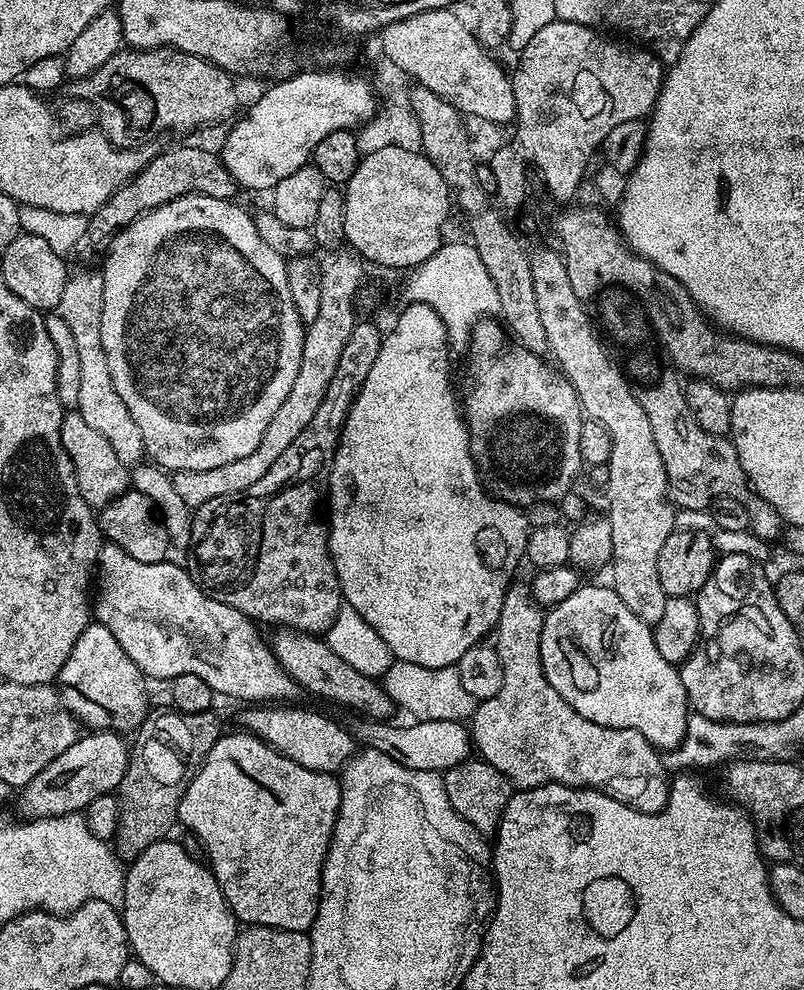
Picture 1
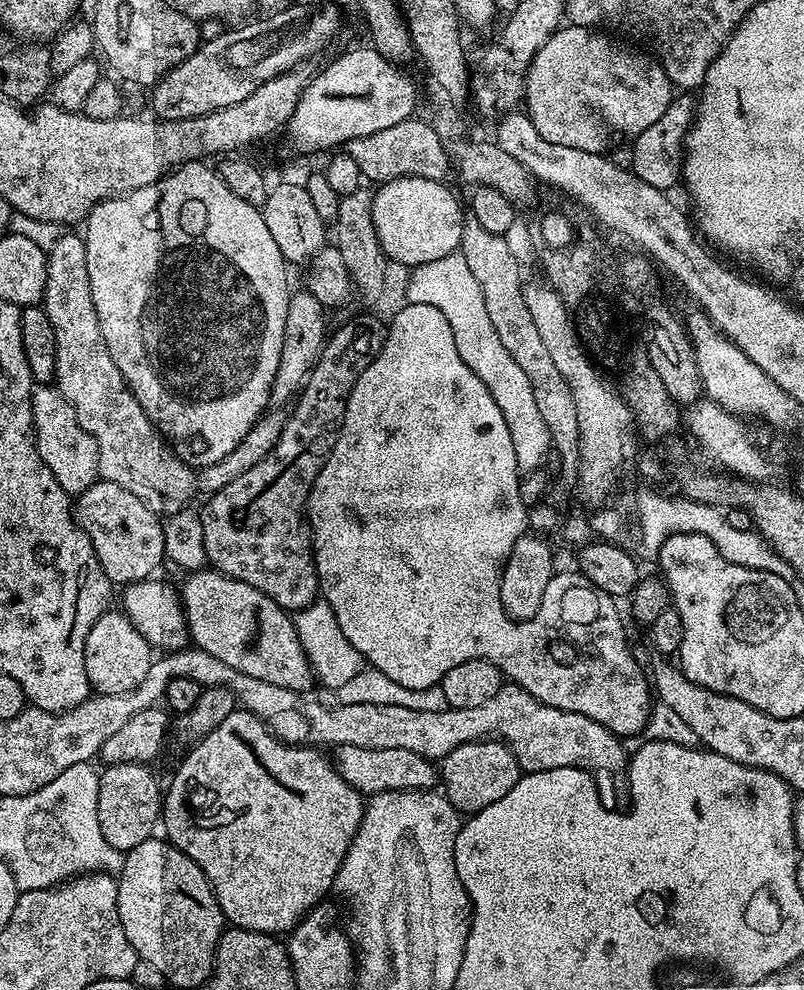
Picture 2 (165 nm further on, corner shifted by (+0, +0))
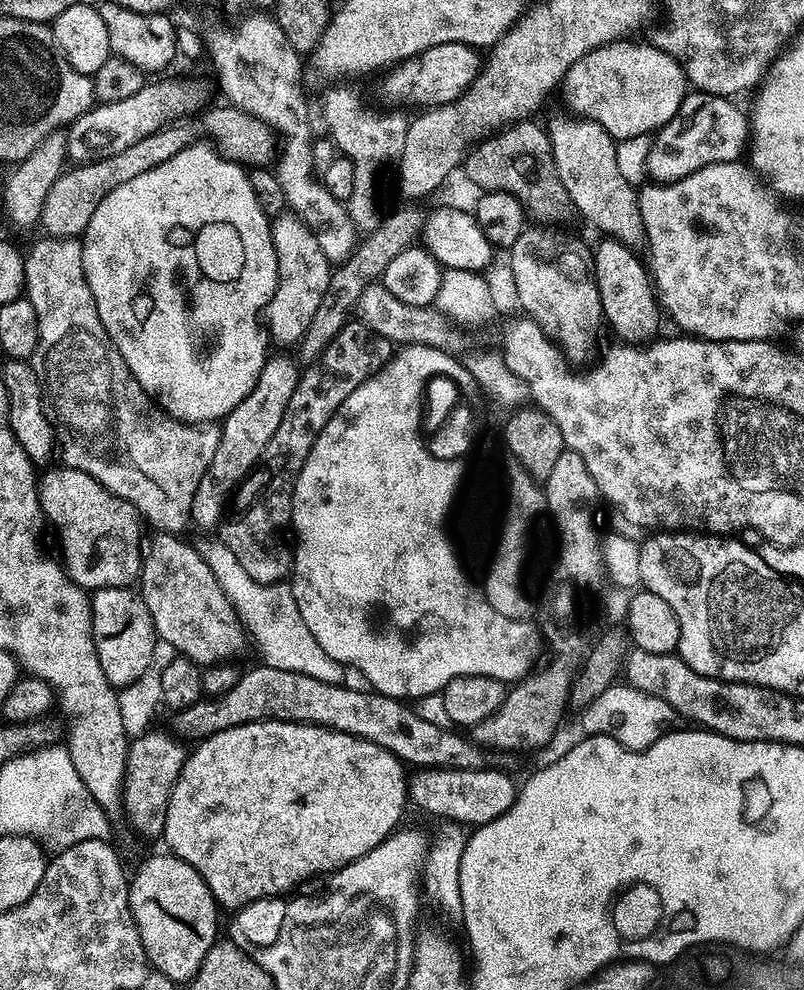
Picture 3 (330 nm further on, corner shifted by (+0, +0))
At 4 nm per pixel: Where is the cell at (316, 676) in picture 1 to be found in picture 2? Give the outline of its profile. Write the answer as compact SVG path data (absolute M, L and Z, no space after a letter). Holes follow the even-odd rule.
M201 570L187 577L184 588L179 589L180 602L184 605L184 620L188 624L188 635L195 647L206 650L226 666L234 666L242 674L250 674L250 678L258 678L262 682L270 682L270 686L286 686L286 690L294 690L301 694L311 693L314 685L312 667L298 642L296 621L283 608L278 607L262 590L254 590L254 586L246 586L246 582L238 582L226 574L215 570Z

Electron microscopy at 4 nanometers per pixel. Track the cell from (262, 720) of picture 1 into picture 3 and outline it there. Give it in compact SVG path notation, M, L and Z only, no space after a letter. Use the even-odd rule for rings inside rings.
M491 766L482 768L422 768L413 771L413 776L407 781L409 801L417 804L424 812L436 816L441 821L452 820L465 826L479 826L498 818L510 808L516 800L517 781L512 781L504 772L495 772Z

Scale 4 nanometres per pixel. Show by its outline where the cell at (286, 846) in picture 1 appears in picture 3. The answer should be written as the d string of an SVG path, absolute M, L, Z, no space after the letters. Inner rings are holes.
M259 720L242 726L234 726L230 730L222 730L210 738L199 741L196 748L187 753L182 770L172 787L170 802L166 810L163 843L168 843L167 851L173 856L182 858L194 870L198 870L200 877L206 882L210 894L216 899L221 909L232 908L239 910L255 900L280 898L291 893L299 884L312 880L315 876L321 878L345 868L350 862L362 858L374 846L378 846L397 831L400 815L404 812L404 804L409 803L406 778L402 776L404 770L402 761L394 754L390 754L382 746L345 732L331 732L329 728L320 728L316 724L288 724L285 720Z

